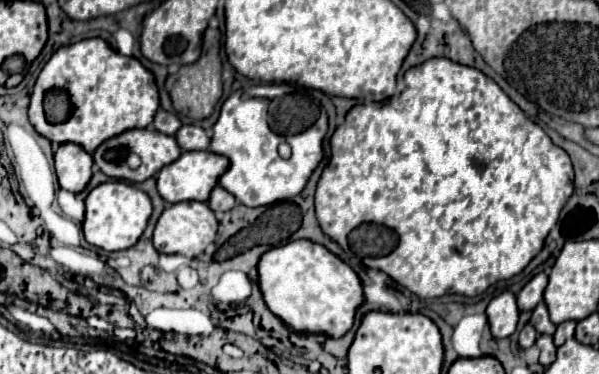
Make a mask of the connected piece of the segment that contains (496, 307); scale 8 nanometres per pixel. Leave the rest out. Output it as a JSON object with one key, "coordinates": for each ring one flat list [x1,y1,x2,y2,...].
{"coordinates":[[501,292,487,306,487,318,493,338,507,338,515,332,519,310,515,304,515,296,511,292]]}

